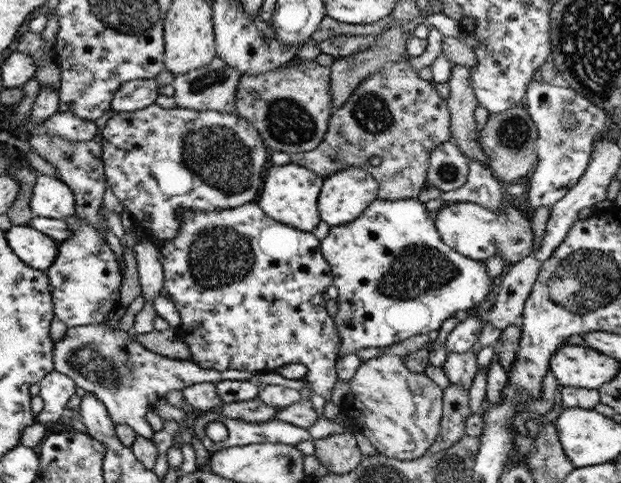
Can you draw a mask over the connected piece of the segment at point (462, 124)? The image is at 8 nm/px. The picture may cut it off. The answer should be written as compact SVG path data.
M454 65L447 83L450 87L447 106L451 137L467 159L489 166L490 159L484 154L476 132L474 112L479 103L471 85L471 67Z

